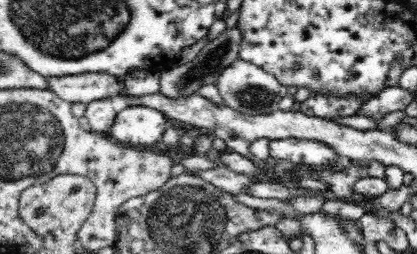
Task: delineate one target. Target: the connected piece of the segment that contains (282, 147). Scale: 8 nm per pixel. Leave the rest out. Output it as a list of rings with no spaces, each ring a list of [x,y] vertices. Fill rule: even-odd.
[[[290,137],[271,140],[269,149],[272,158],[289,160],[294,164],[329,167],[335,165],[340,158],[327,142],[307,138]]]

